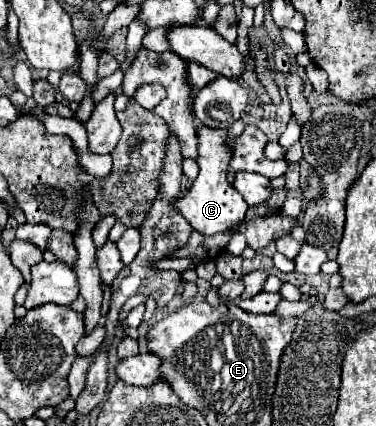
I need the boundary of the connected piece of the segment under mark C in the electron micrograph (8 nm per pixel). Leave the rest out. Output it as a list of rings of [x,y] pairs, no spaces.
[[[237,120],[229,130],[215,130],[215,128],[199,128],[199,176],[189,188],[189,192],[181,198],[175,198],[173,206],[183,214],[183,218],[191,224],[191,228],[203,236],[215,236],[225,232],[233,222],[243,220],[247,212],[247,204],[239,192],[233,190],[227,182],[227,168],[231,160],[231,148],[227,148],[225,140],[231,136],[239,136],[243,132],[243,120]]]

